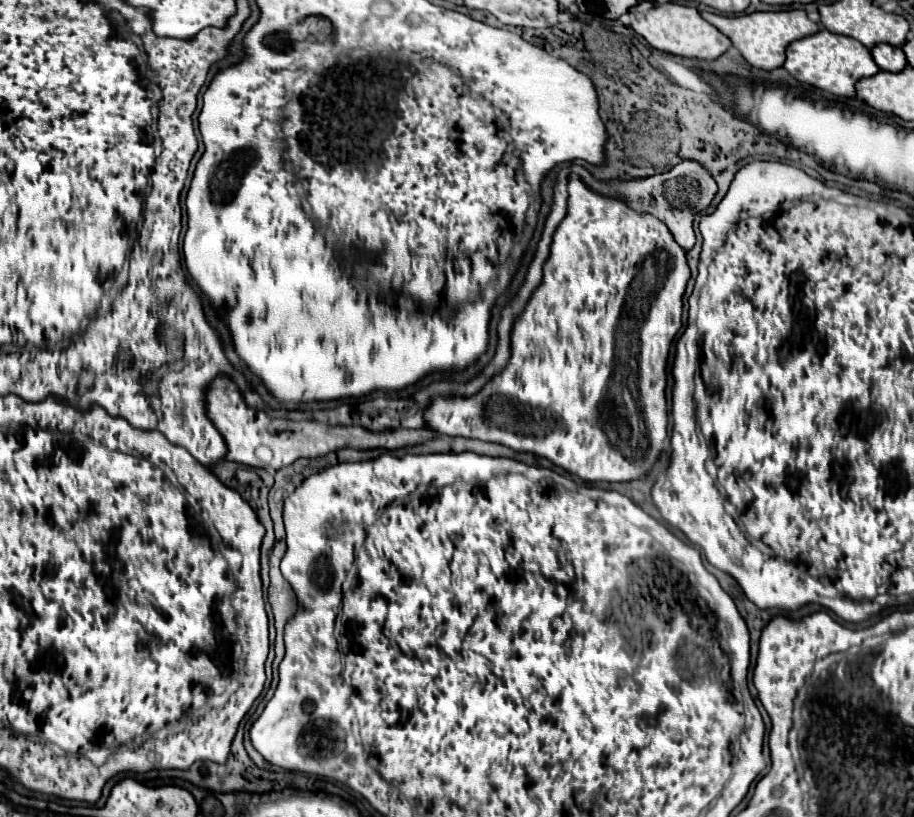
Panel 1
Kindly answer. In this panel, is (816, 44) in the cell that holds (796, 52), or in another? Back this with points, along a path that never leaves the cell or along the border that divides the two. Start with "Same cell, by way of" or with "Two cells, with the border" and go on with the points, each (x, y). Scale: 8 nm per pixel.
Same cell, by way of (798, 57), (809, 41)

